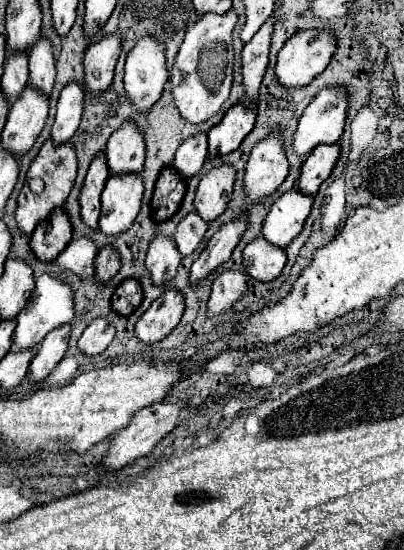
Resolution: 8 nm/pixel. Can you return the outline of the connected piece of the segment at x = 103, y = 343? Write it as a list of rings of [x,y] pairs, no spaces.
[[[97,318],[97,320],[93,320],[93,322],[85,328],[85,332],[81,334],[77,346],[79,346],[79,350],[81,350],[83,354],[95,356],[95,354],[101,354],[101,352],[111,344],[113,336],[115,336],[113,326],[107,324],[103,318]]]

